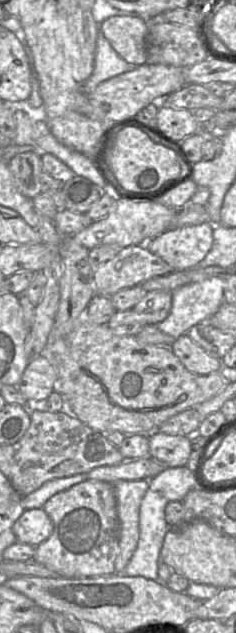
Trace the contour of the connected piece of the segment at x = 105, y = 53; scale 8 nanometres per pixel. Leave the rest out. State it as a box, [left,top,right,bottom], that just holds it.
[84,31,135,94]

